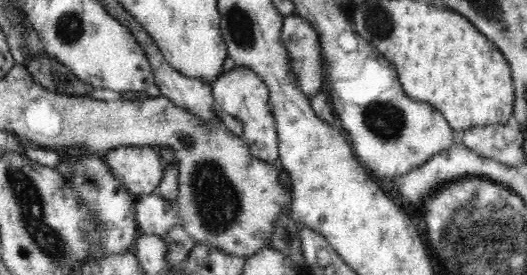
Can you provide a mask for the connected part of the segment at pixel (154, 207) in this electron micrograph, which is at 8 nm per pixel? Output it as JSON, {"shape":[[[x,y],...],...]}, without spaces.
{"shape":[[[142,194],[134,207],[140,234],[163,236],[181,226],[179,202],[167,201],[161,194]]]}

